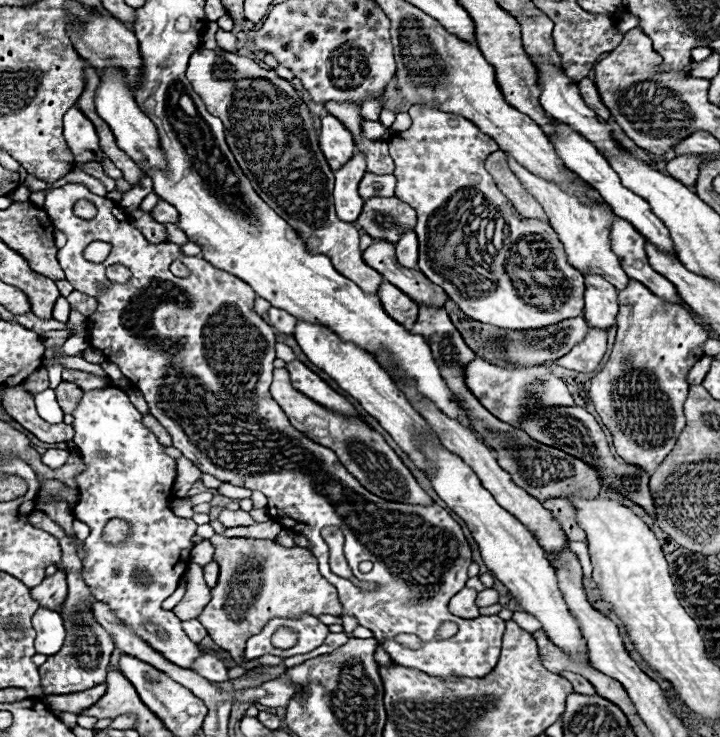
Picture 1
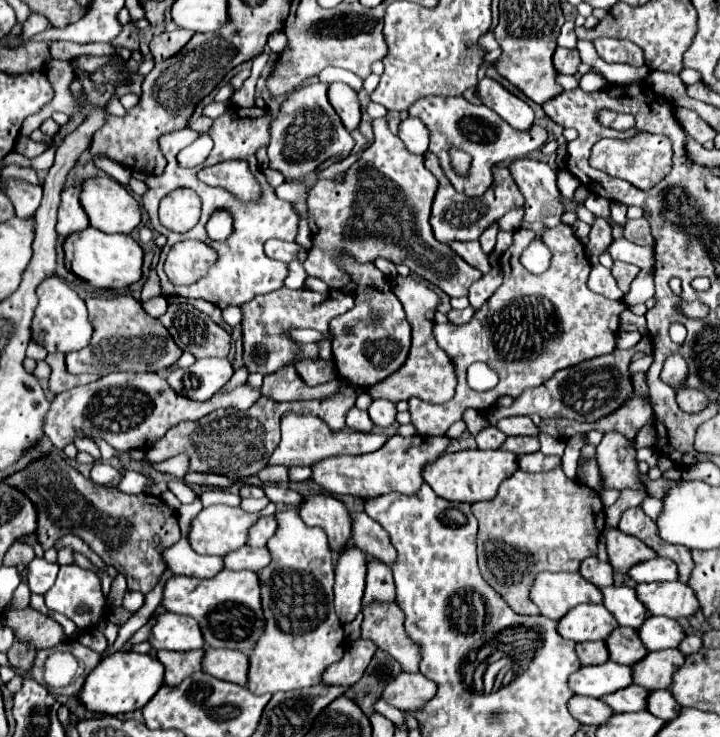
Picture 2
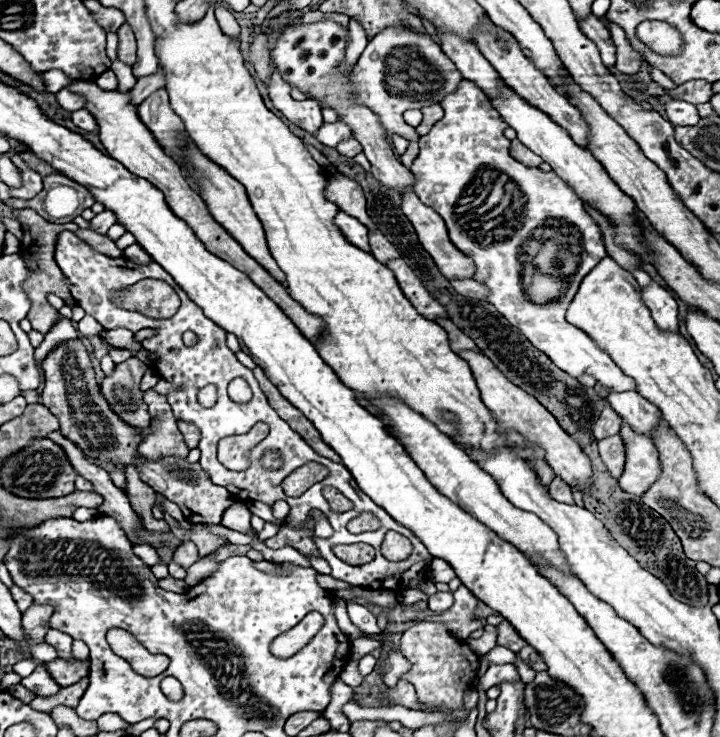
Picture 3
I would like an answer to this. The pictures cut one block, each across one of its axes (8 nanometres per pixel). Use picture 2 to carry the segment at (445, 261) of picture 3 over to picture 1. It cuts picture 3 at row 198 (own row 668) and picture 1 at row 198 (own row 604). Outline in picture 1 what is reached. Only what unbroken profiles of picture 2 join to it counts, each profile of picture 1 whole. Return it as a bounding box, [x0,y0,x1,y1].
[358,198,416,242]

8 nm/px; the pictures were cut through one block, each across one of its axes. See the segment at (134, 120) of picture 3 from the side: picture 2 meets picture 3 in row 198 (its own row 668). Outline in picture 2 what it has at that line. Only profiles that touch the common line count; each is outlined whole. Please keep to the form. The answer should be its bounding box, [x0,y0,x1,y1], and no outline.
[158,650,204,686]

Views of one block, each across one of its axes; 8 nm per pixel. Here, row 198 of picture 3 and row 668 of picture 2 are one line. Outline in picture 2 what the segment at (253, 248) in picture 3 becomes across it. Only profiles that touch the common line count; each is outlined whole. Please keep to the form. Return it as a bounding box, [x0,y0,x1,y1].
[202,648,248,686]

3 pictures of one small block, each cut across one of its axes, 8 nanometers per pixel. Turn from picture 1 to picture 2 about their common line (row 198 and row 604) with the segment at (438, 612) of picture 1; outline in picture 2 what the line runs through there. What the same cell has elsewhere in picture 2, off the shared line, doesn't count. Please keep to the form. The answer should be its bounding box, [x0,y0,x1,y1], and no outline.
[44,566,108,630]

